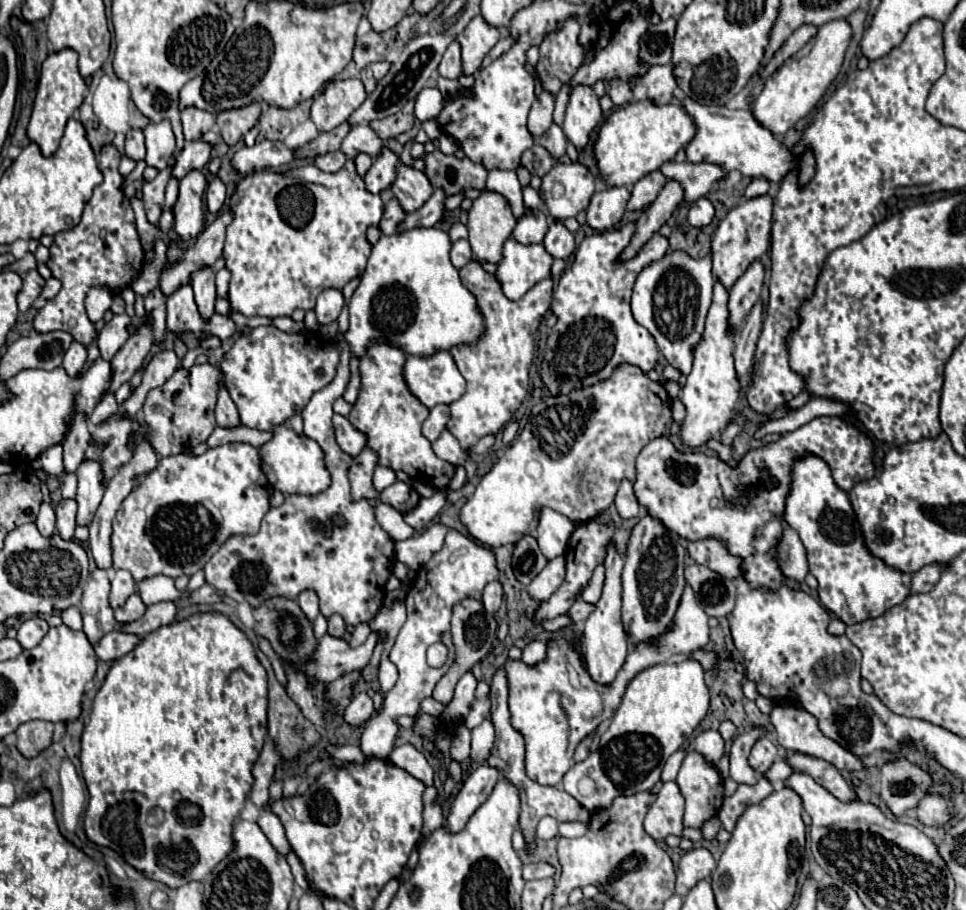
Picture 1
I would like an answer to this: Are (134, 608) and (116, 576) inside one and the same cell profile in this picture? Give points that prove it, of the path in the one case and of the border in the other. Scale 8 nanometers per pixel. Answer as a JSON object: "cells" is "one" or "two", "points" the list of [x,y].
{"cells":"two","points":[[114,610],[117,609],[117,607],[121,607],[121,605],[124,605],[127,602],[127,599],[137,591]]}

